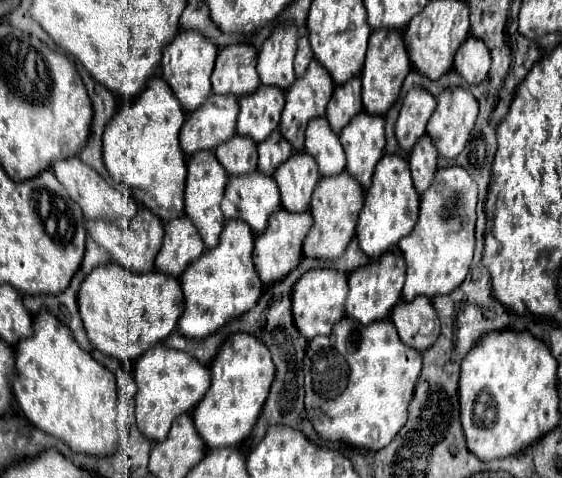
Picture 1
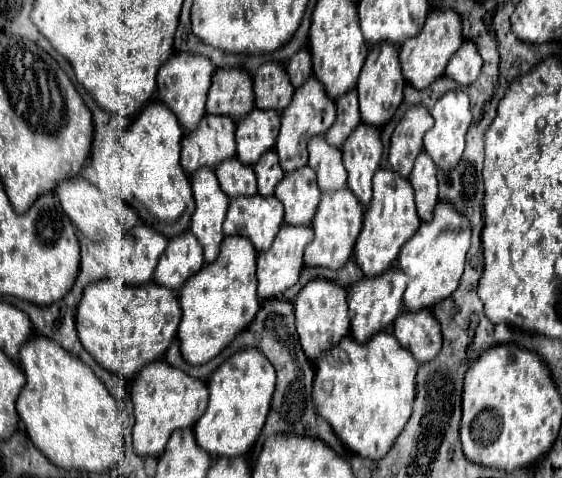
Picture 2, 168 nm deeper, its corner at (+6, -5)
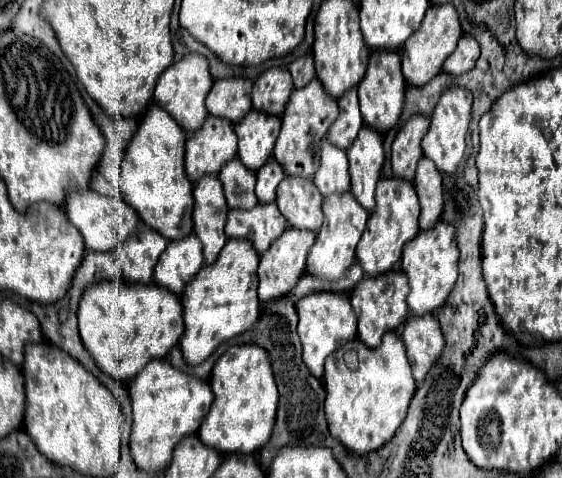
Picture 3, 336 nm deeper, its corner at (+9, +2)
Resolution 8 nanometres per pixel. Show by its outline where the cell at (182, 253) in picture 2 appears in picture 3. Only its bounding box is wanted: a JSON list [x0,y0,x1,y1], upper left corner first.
[154,233,202,295]

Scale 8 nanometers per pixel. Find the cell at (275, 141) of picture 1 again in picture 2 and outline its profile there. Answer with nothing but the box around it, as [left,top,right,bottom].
[253,150,285,196]

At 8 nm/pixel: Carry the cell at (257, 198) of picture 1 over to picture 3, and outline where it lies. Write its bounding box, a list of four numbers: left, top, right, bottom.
[226,203,286,253]

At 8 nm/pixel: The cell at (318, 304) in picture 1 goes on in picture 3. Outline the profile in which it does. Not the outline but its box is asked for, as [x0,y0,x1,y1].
[298,291,356,379]

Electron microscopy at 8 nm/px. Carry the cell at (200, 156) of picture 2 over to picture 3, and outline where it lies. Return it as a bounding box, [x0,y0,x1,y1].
[186,115,236,183]

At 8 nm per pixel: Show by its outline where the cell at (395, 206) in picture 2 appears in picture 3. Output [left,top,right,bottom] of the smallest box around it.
[356,177,420,275]

